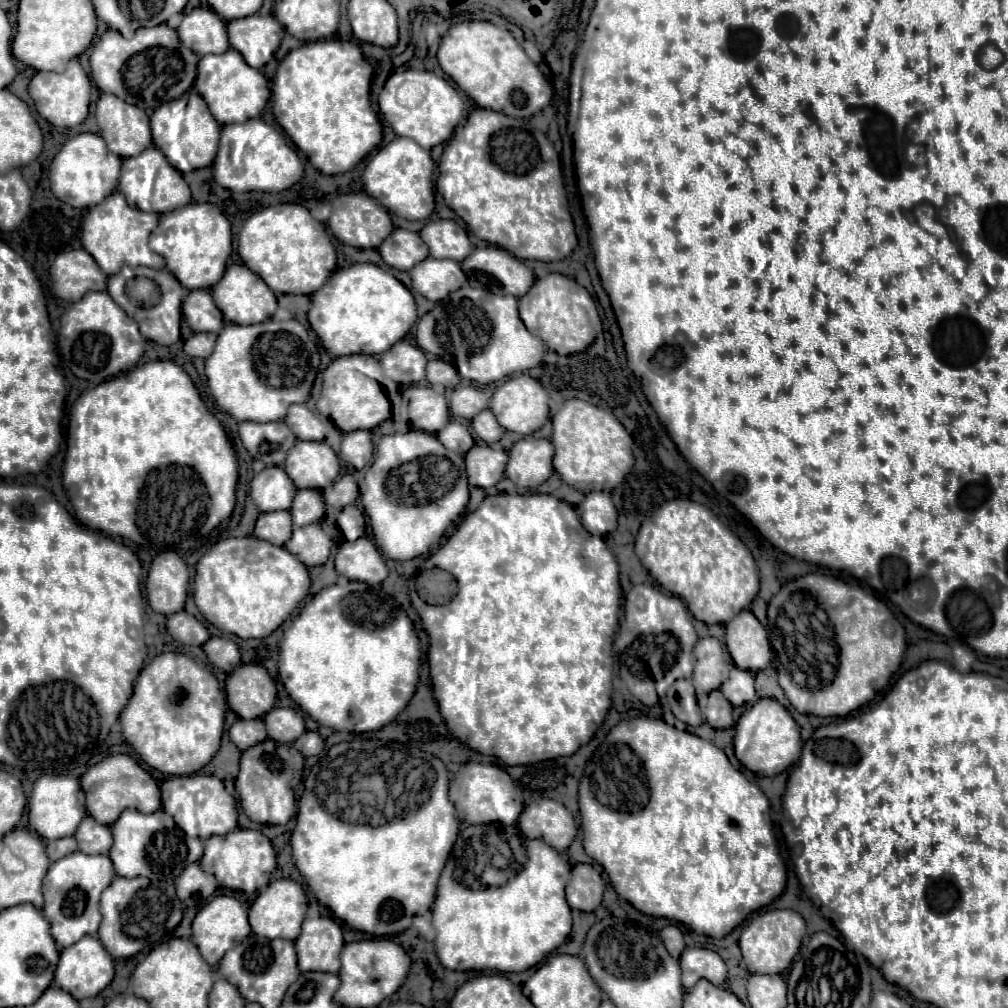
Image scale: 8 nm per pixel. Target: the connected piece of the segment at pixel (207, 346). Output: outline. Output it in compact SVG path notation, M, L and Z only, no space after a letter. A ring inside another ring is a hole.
M193 334L187 342L185 342L185 354L195 358L207 358L211 356L213 348L215 348L215 340L217 340L217 334Z

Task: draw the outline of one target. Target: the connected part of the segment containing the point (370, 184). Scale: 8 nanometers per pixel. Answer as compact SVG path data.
M395 138L383 146L363 170L363 184L371 198L379 200L389 212L405 220L425 220L435 210L433 196L433 160L429 150L415 144L411 138Z

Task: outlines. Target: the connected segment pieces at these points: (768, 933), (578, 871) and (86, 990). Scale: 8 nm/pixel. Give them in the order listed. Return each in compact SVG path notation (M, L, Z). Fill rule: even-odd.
M769 910L757 914L739 938L743 960L751 974L781 974L787 970L799 952L801 940L805 936L805 920L793 910Z
M577 864L577 866L573 866L565 896L567 896L567 902L571 904L571 908L583 910L583 912L593 912L601 904L603 890L605 890L603 878L595 868L589 864Z
M83 936L79 942L75 942L71 948L61 950L61 960L55 970L55 984L63 988L65 992L71 992L77 1000L97 996L103 988L109 986L113 980L113 958L103 948L97 936Z

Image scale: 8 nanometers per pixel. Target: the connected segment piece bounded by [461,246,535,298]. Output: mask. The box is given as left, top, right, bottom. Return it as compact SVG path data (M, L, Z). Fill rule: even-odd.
M495 246L475 248L473 254L461 262L461 268L465 272L481 270L495 276L501 282L503 290L517 298L525 296L535 282L535 274L531 268L527 268L519 258L515 258L507 250Z

